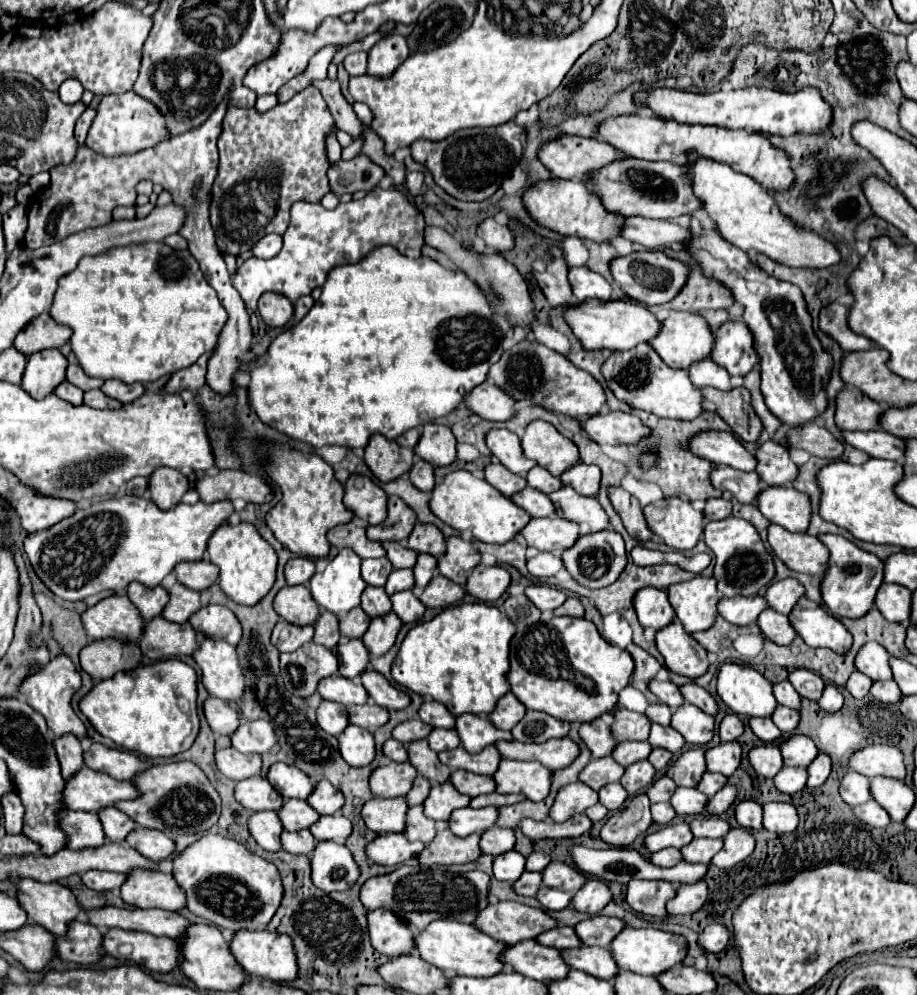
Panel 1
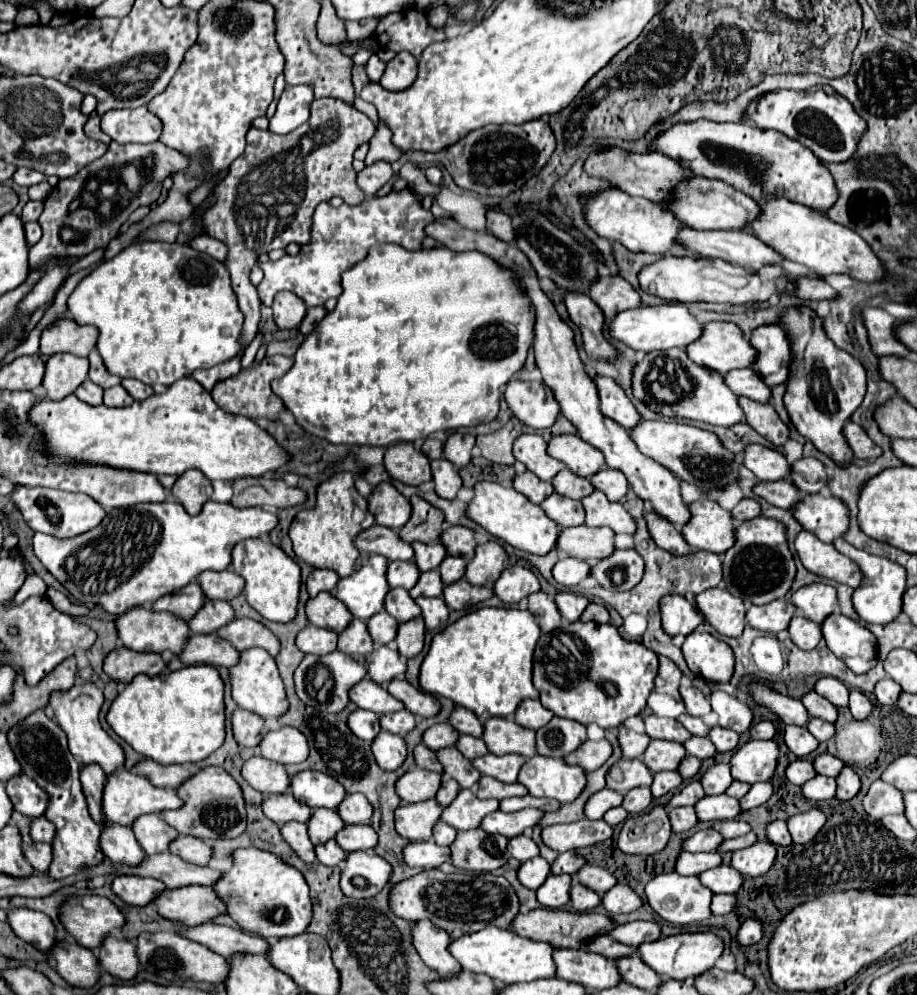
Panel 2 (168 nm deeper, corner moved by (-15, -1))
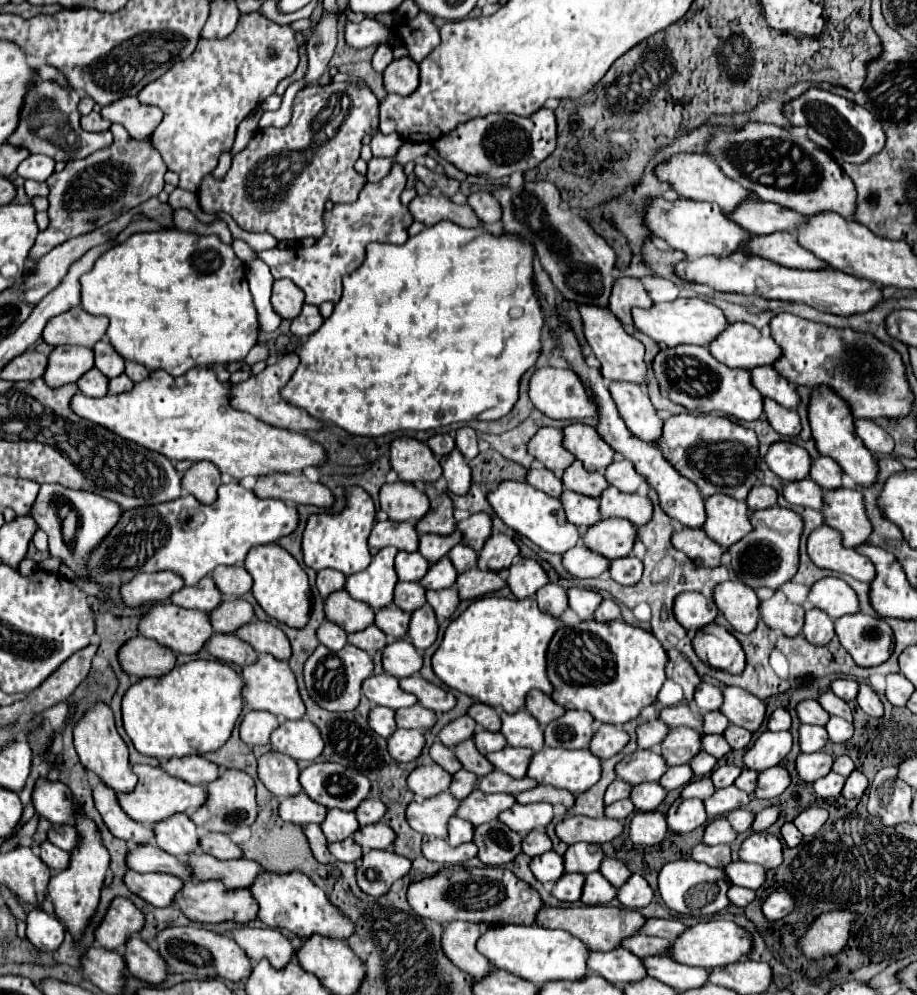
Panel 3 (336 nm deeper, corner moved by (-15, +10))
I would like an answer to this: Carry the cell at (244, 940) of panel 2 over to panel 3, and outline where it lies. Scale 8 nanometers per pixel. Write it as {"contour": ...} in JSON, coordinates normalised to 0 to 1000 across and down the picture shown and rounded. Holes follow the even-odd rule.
{"contour":[[[267,930],[254,936],[254,944],[267,958],[272,958],[272,962],[278,968],[285,964],[291,964],[298,974],[313,972],[324,958],[315,942],[311,942],[302,934],[278,934]]]}

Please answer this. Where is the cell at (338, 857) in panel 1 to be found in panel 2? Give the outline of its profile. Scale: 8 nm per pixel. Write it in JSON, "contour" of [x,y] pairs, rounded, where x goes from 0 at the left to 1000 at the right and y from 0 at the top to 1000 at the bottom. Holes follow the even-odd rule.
{"contour":[[[381,856],[372,872],[372,896],[381,903],[405,903],[424,884],[426,868],[409,856]]]}

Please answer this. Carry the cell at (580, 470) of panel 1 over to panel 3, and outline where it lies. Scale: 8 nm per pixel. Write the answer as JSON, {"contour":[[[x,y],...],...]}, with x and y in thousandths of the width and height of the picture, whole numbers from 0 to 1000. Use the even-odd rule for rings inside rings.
{"contour":[[[679,461],[679,463],[668,463],[664,469],[662,469],[662,475],[660,475],[662,483],[673,489],[675,493],[682,493],[682,495],[692,495],[697,491],[699,485],[703,485],[706,481],[701,477],[697,477],[690,469],[688,463]]]}

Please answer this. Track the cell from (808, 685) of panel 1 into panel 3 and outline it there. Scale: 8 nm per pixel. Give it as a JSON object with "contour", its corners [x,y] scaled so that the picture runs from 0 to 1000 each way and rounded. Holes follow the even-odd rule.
{"contour":[[[911,682],[911,684],[906,686],[906,694],[908,694],[913,701],[921,703],[921,705],[930,705],[930,703],[935,701],[937,686],[930,684],[930,682]]]}

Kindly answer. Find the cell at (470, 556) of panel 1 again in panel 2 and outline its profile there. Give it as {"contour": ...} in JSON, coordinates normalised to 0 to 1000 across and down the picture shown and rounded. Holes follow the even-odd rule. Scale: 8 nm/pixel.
{"contour":[[[529,545],[518,551],[518,559],[509,565],[507,583],[518,589],[535,589],[551,571],[551,553],[544,545]]]}

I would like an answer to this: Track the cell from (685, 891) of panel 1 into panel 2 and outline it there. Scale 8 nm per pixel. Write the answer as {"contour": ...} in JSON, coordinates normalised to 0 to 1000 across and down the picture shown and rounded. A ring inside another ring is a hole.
{"contour":[[[778,898],[775,919],[795,919],[802,911],[802,898]]]}

